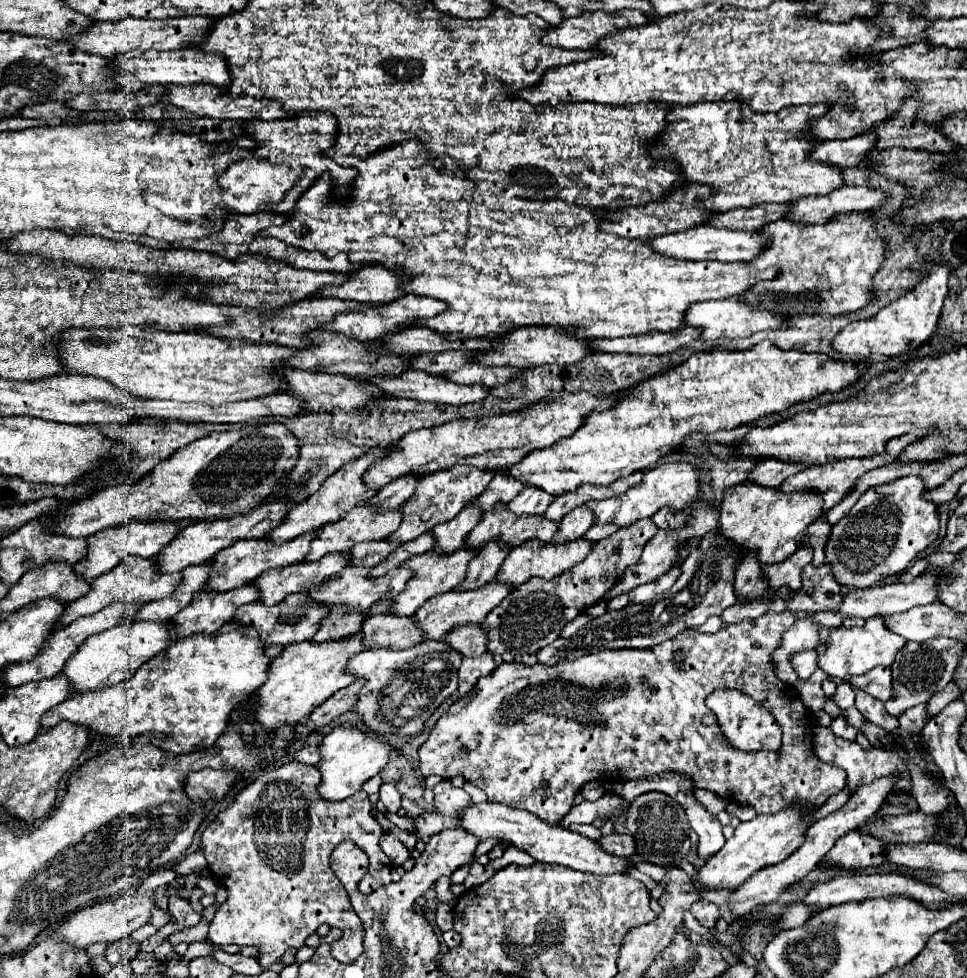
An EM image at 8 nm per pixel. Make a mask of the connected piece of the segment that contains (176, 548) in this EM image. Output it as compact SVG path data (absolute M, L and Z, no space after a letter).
M278 499L278 501L266 501L266 503L258 505L256 509L252 509L250 513L236 515L236 517L232 517L228 521L226 519L196 521L196 523L184 527L182 531L178 531L174 535L174 539L168 543L168 547L164 547L158 553L156 561L160 563L160 571L176 573L176 571L184 571L190 565L204 565L220 549L226 549L226 547L230 547L236 541L242 541L242 539L262 539L264 535L268 535L268 531L272 531L272 527L278 527L278 523L286 517L290 507L292 507L292 503L288 503L286 499Z

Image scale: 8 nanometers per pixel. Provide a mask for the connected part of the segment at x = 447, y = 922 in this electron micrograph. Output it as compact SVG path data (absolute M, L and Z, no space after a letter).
M438 903L436 905L436 925L440 931L450 931L453 929L453 916L450 905Z

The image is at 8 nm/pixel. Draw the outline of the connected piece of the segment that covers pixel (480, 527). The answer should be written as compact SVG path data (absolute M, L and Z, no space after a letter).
M500 505L494 511L490 511L488 515L482 515L480 523L468 533L468 539L464 539L464 547L476 547L476 551L480 551L490 541L500 541L506 547L518 547L518 545L532 541L532 539L536 539L540 543L550 543L552 535L556 531L558 531L558 523L554 523L554 521L548 521L540 515L520 515L518 517L518 515L510 513L506 505Z

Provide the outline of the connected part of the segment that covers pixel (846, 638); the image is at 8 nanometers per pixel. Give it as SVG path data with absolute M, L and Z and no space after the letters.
M872 617L866 621L864 627L852 627L852 629L846 629L846 627L838 627L838 631L834 629L824 647L826 651L822 655L818 655L818 667L828 675L828 677L838 677L842 681L846 681L848 677L852 675L862 675L870 669L874 669L876 665L886 665L890 667L896 653L900 651L900 647L904 645L906 641L900 637L900 635L894 635L892 631L888 631L882 623L880 617Z

